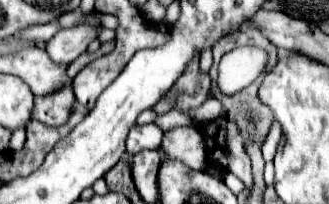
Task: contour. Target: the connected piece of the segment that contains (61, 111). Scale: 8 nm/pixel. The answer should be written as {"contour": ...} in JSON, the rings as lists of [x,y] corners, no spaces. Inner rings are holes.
{"contour":[[[71,86],[61,88],[55,94],[49,96],[37,96],[35,98],[35,108],[33,108],[33,118],[47,124],[47,126],[61,126],[69,120],[75,104],[75,94]]]}

